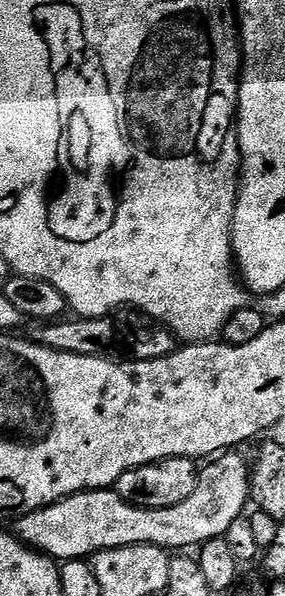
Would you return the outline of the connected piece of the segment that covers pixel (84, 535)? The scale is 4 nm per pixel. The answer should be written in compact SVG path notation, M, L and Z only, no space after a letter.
M226 451L203 464L196 491L192 491L184 503L176 503L176 507L145 509L128 503L110 489L87 489L55 505L45 505L35 513L21 514L17 518L16 535L30 548L59 563L86 559L105 549L129 545L155 545L167 551L186 551L189 545L200 547L206 541L225 537L228 527L247 512L252 465L238 453L241 452Z

